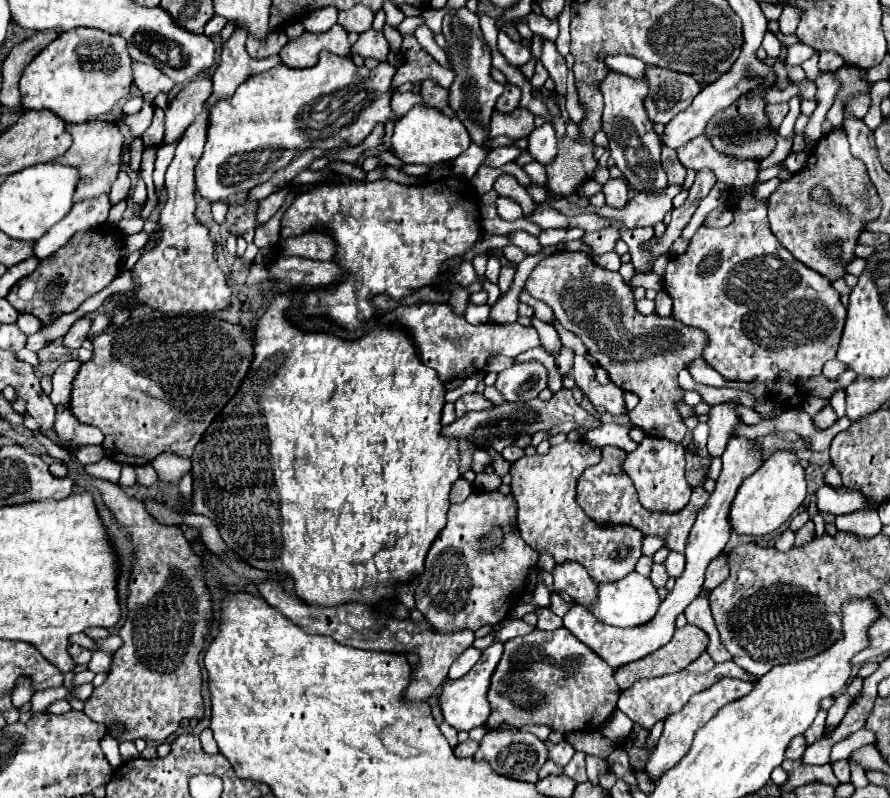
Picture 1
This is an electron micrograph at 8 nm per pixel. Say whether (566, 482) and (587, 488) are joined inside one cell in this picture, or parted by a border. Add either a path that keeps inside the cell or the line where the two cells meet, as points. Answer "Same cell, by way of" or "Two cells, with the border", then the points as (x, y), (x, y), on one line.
Two cells, with the border (601, 448), (600, 462), (588, 467), (578, 479), (576, 501), (592, 521), (600, 525), (633, 527), (641, 531), (645, 536)

